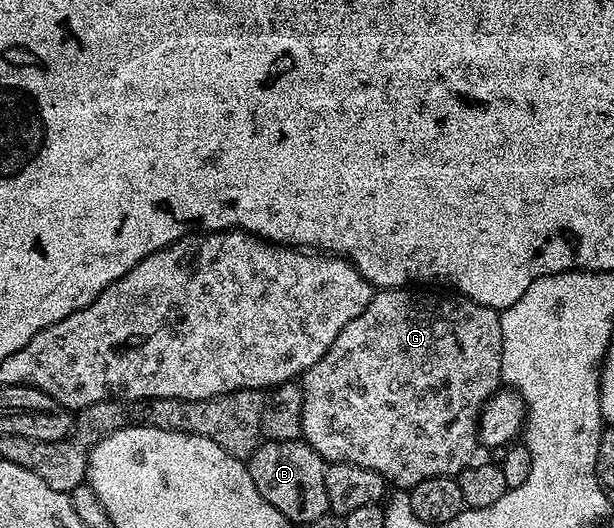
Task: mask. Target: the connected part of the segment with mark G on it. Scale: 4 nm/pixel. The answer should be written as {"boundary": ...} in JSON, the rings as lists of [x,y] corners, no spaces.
{"boundary":[[[381,288],[373,295],[367,308],[339,336],[335,336],[335,344],[323,352],[323,356],[310,370],[306,370],[299,379],[303,396],[303,416],[301,417],[301,438],[326,463],[346,462],[359,464],[359,468],[371,468],[371,472],[379,472],[386,483],[397,488],[411,488],[428,478],[447,478],[456,476],[474,461],[473,453],[479,449],[478,418],[486,402],[502,385],[501,361],[503,360],[503,328],[501,315],[489,306],[479,304],[475,300],[458,296],[453,292],[432,294],[432,289],[413,290],[417,288]]]}

